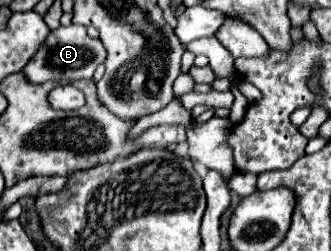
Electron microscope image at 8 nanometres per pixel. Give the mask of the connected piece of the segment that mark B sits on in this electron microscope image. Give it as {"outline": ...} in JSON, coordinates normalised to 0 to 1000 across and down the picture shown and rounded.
{"outline":[[[211,96],[205,112],[181,104],[181,112],[157,120],[151,143],[139,143],[139,159],[115,191],[115,207],[91,231],[79,271],[66,271],[66,295],[97,335],[127,335],[145,319],[205,335],[205,327],[230,327],[248,311],[278,311],[290,263],[308,255],[314,239],[320,239],[320,199],[314,199],[308,167],[296,151],[290,159],[272,151],[260,135],[254,104]]]}

